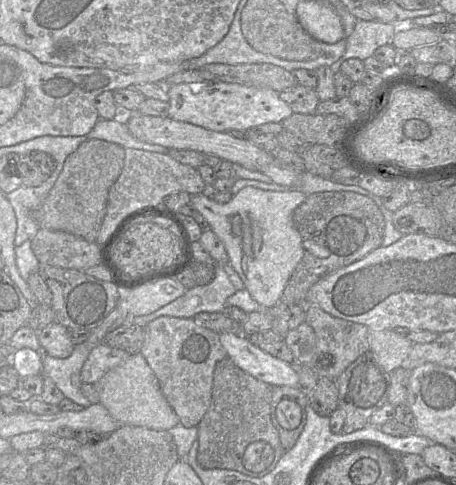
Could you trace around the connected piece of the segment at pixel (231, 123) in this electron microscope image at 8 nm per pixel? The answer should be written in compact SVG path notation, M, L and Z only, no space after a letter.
M204 81L167 86L167 92L170 105L168 117L217 132L247 134L266 123L281 123L294 113L280 98L279 92L266 87Z

